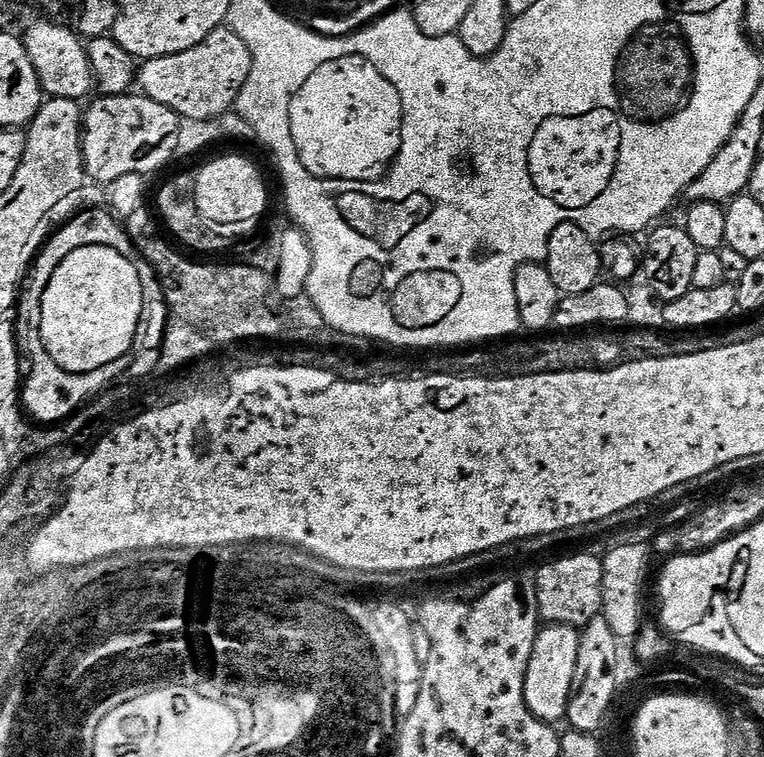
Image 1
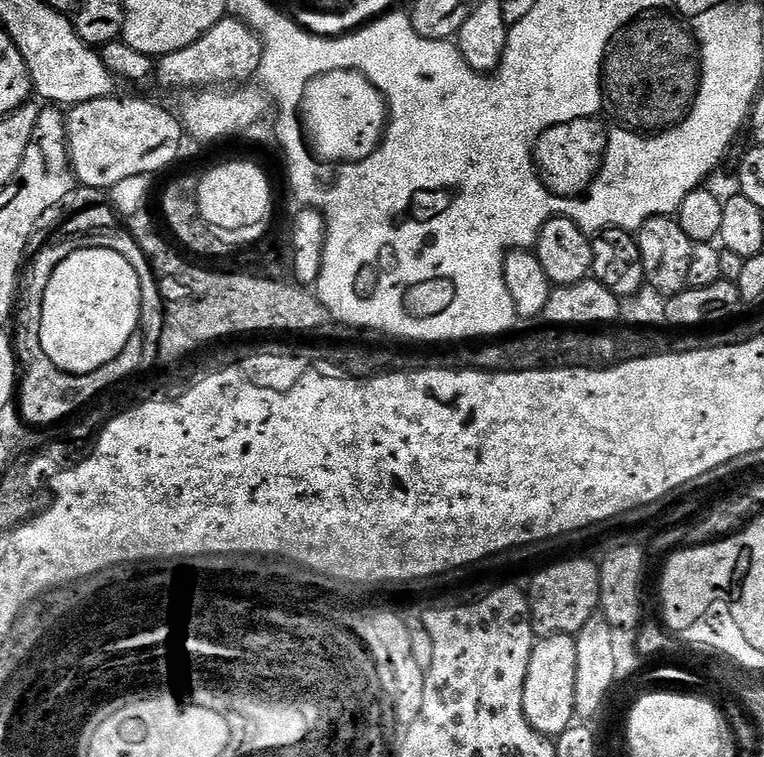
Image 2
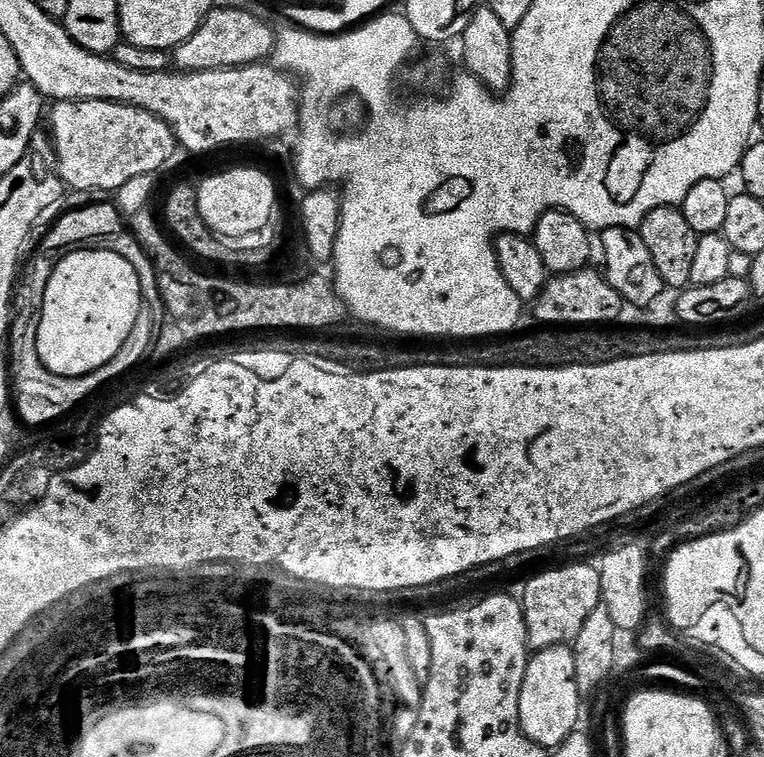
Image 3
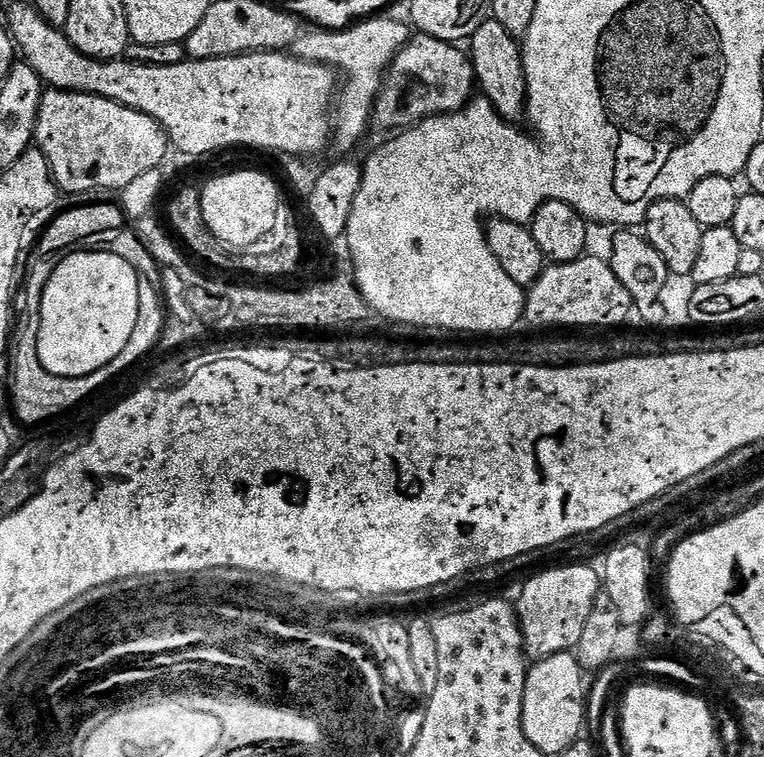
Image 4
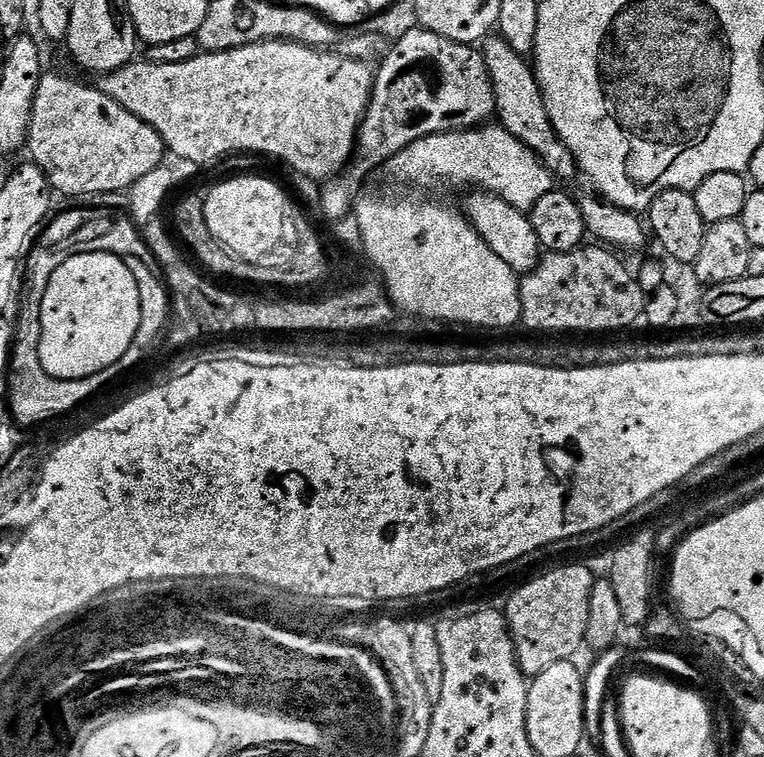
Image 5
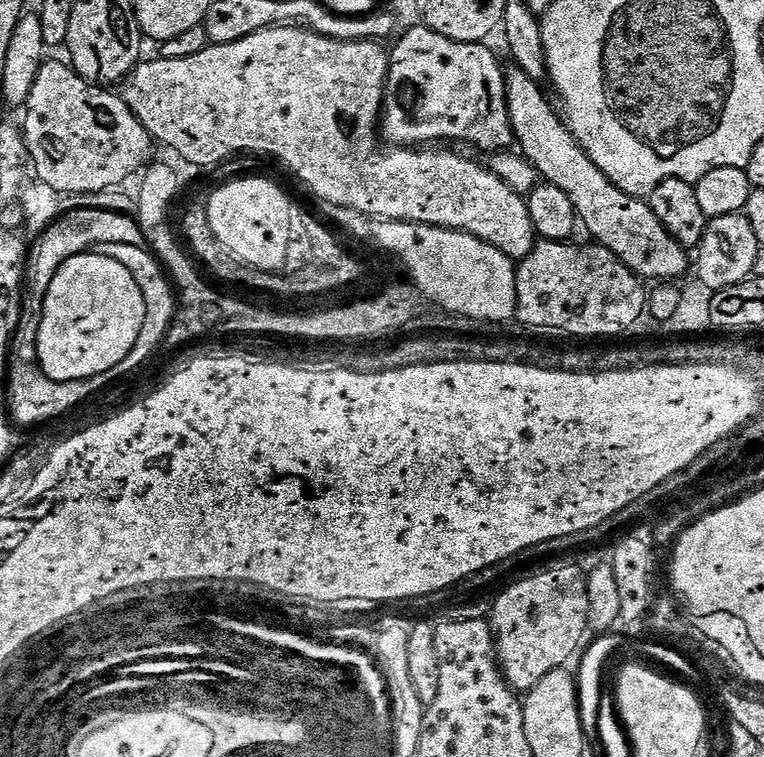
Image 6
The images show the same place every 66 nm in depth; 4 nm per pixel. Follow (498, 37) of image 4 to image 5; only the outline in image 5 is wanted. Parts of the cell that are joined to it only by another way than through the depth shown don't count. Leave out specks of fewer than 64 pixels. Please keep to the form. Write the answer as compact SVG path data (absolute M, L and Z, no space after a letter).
M499 38L485 39L482 51L486 69L489 70L490 82L493 84L495 115L500 118L499 127L505 128L511 136L518 138L521 146L529 148L553 177L560 179L561 176L562 179L568 180L572 175L577 175L578 169L572 155L560 141L546 114L544 95L539 82L536 81L533 65L522 54L510 50L506 41Z

